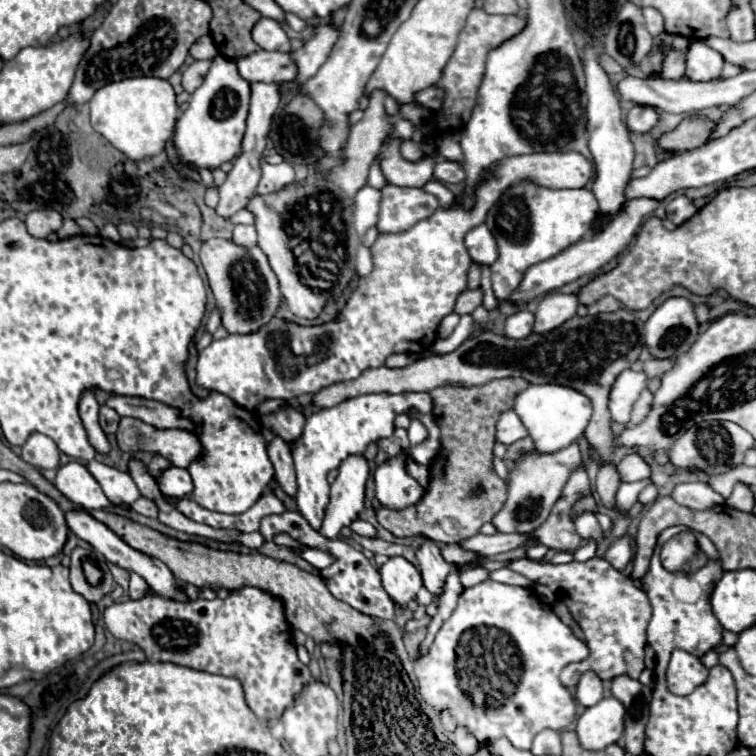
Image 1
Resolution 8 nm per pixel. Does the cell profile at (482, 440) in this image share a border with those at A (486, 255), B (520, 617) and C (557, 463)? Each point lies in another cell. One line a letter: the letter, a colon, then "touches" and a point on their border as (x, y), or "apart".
A: apart
B: apart
C: touches (505, 501)

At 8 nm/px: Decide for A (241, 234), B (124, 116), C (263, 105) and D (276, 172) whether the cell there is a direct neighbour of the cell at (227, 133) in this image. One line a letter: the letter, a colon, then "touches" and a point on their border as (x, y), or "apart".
A: apart
B: touches (175, 124)
C: touches (245, 122)
D: apart

